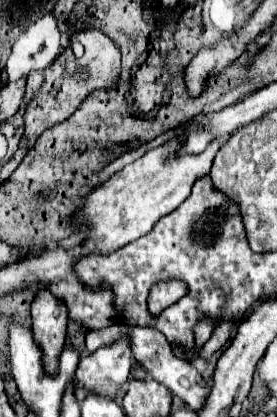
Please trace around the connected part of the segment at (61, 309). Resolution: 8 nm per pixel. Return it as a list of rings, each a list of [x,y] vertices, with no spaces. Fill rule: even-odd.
[[[41,288],[31,304],[31,332],[43,356],[43,368],[51,376],[57,372],[57,358],[65,346],[67,318],[65,304]]]

